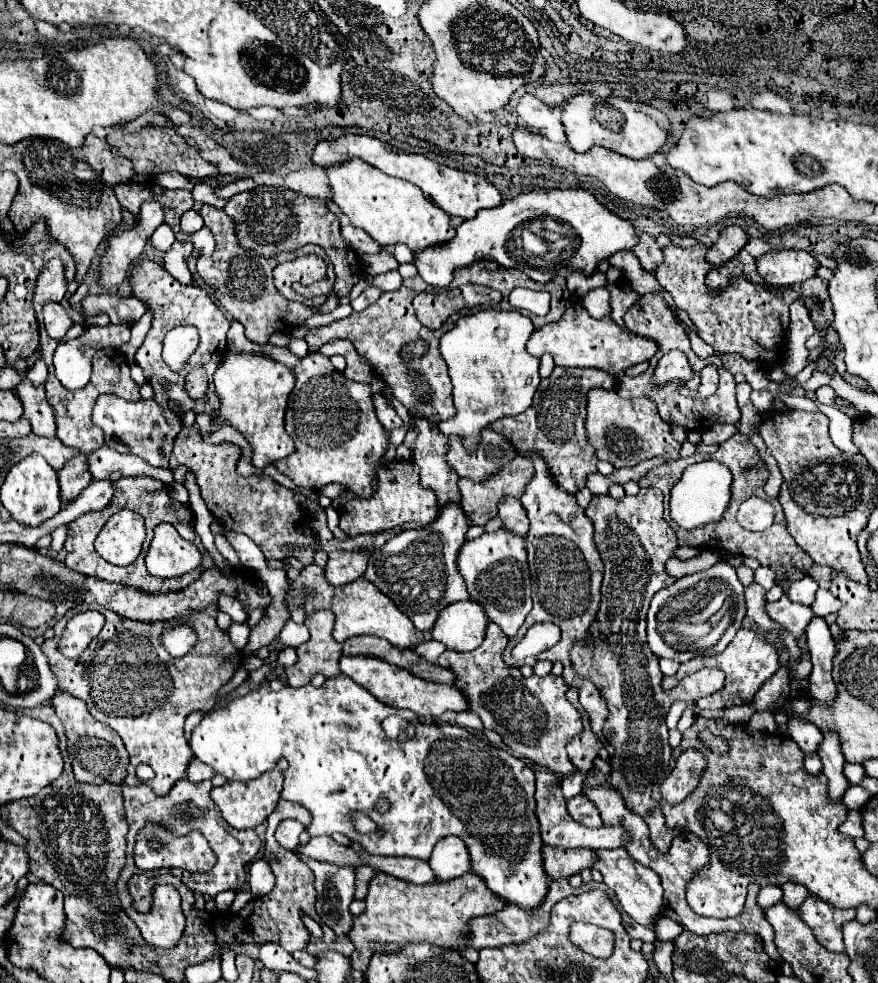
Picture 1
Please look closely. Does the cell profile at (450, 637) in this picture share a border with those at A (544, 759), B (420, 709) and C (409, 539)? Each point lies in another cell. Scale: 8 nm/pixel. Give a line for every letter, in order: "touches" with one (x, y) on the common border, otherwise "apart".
A: touches (472, 649)
B: apart
C: touches (443, 609)

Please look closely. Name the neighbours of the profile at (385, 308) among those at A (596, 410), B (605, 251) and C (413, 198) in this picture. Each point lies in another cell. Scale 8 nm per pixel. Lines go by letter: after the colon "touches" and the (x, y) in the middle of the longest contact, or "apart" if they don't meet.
A: apart
B: touches (423, 279)
C: apart

